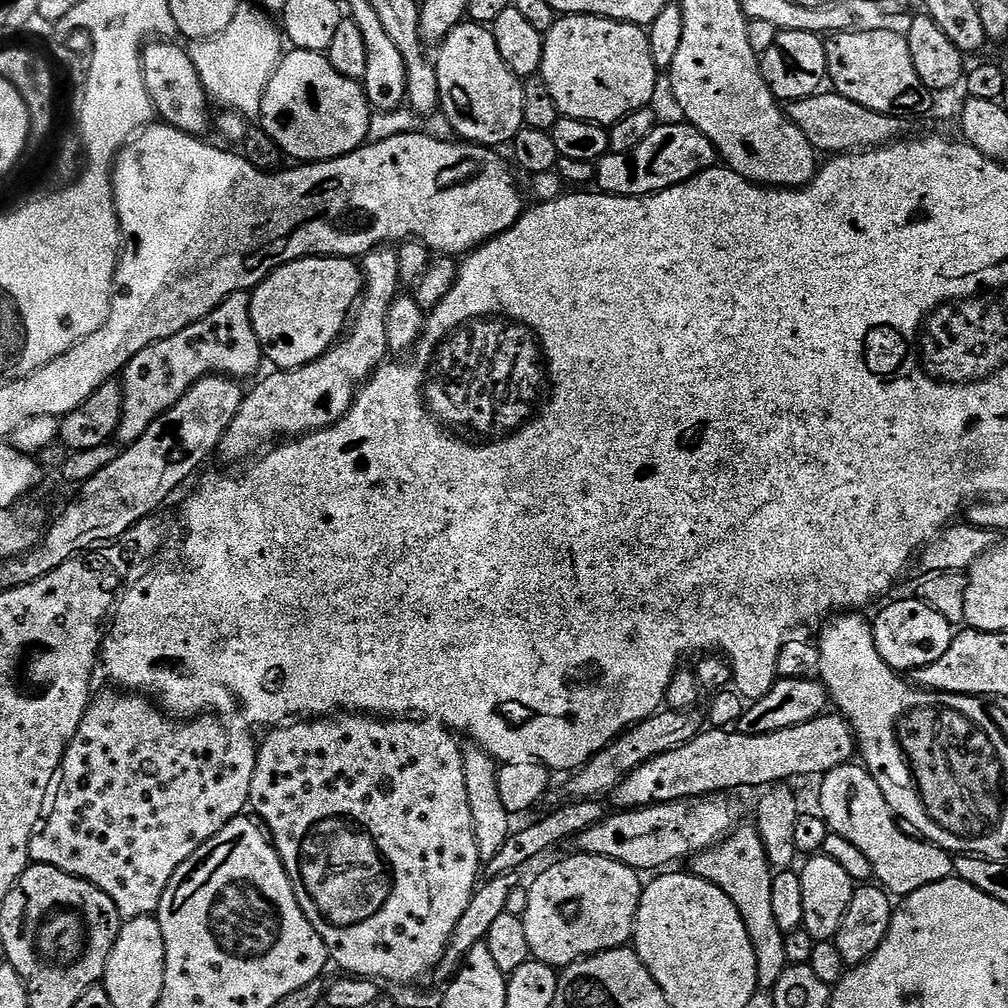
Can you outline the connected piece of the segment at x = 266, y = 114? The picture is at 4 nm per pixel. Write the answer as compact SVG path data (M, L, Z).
M292 48L289 53L264 91L258 120L264 123L265 134L296 162L333 160L361 147L368 140L374 115L363 83L338 74L325 53L301 48Z

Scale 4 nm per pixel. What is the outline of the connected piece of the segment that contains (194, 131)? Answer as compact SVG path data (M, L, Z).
M168 42L149 43L140 57L146 90L152 99L155 115L163 123L174 126L186 134L203 137L204 131L210 128L208 94L198 78L198 70L194 66L191 55L187 51L184 53L176 44L164 43Z

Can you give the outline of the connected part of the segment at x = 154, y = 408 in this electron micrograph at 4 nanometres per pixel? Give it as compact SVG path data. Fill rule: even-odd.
M235 292L230 298L222 301L206 318L186 326L178 334L170 338L162 338L162 342L154 342L146 346L124 367L122 379L119 381L122 398L122 414L120 425L116 427L116 436L121 445L133 444L166 410L170 410L203 376L231 376L241 382L247 376L255 377L260 364L264 360L264 352L258 342L258 334L254 334L252 321L252 297L248 292Z

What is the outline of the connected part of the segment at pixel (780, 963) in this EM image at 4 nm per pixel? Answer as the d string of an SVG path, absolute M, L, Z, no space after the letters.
M755 827L742 828L733 831L727 840L723 840L716 847L707 848L705 852L691 857L690 871L693 876L718 886L718 890L722 890L722 894L726 894L730 902L738 906L738 914L742 914L742 922L746 922L750 942L754 946L757 985L761 989L771 990L789 966L786 958L785 932L778 926L778 918L774 918L770 898L774 869L768 863L762 838L756 833Z

